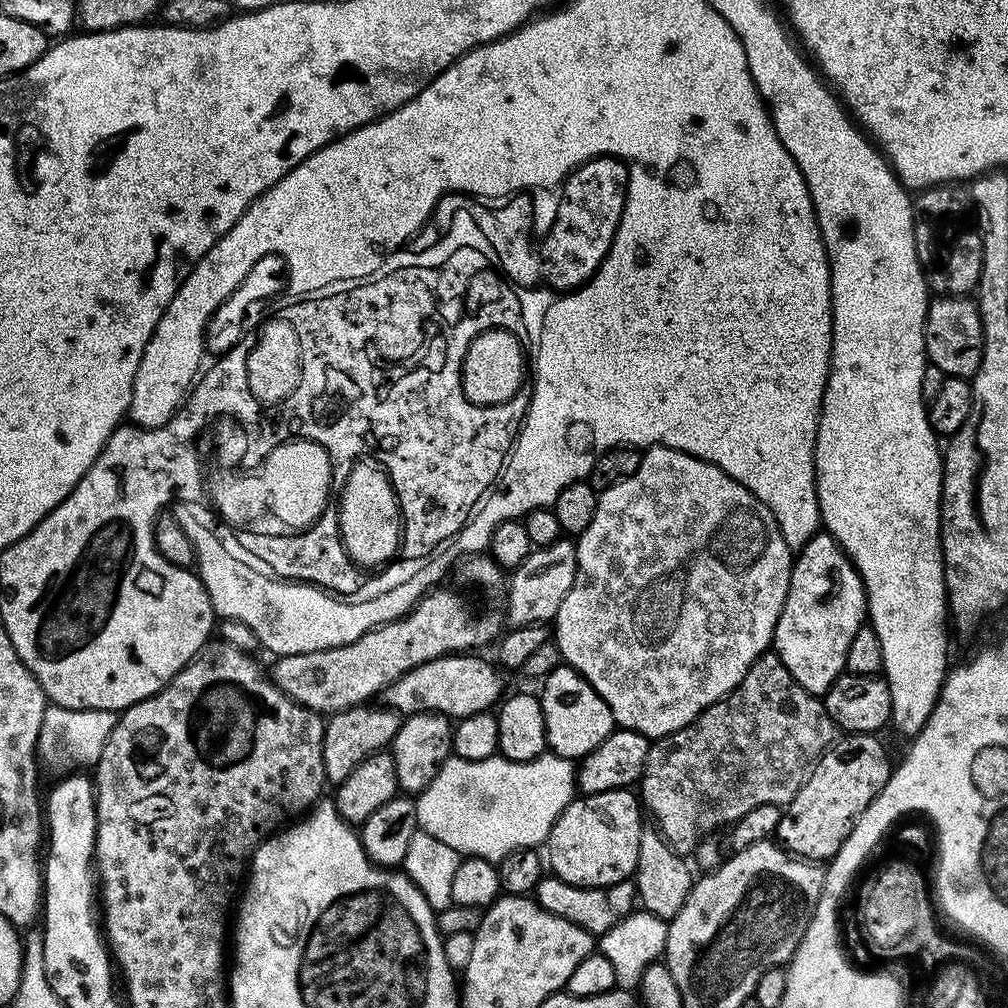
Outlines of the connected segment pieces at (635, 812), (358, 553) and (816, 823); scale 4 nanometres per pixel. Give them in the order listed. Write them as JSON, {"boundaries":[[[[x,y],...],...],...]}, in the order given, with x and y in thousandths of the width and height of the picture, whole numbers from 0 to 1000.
{"boundaries":[[[[614,782],[568,792],[550,815],[542,834],[542,857],[558,875],[582,881],[609,879],[631,864],[637,799],[630,785]]],[[[354,458],[350,460],[347,470],[343,474],[340,484],[336,485],[337,504],[335,513],[337,522],[337,534],[345,553],[358,564],[376,564],[386,559],[397,547],[399,535],[399,517],[397,514],[397,500],[393,496],[393,487],[389,485],[389,478],[385,475],[384,468],[376,459],[361,460],[365,458]]],[[[864,726],[837,728],[813,749],[792,788],[788,788],[785,796],[775,805],[768,829],[779,845],[803,855],[821,855],[831,847],[831,843],[835,843],[835,835],[843,831],[851,812],[855,812],[865,795],[880,780],[887,765],[887,754],[881,751],[881,742],[873,732]]]]}

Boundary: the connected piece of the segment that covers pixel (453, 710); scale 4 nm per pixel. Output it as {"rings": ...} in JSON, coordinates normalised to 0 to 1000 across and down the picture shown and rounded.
{"rings":[[[449,649],[419,657],[419,661],[411,661],[406,667],[399,669],[399,673],[387,677],[381,683],[380,701],[390,702],[401,712],[416,706],[435,706],[449,715],[461,714],[466,708],[491,703],[501,689],[497,664],[476,651],[479,650]]]}

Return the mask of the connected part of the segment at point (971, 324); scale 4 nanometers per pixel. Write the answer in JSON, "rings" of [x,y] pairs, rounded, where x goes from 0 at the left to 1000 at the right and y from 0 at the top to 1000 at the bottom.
{"rings":[[[935,293],[922,297],[921,311],[917,316],[917,352],[920,360],[935,367],[938,374],[963,375],[974,359],[975,342],[974,315],[967,297]]]}

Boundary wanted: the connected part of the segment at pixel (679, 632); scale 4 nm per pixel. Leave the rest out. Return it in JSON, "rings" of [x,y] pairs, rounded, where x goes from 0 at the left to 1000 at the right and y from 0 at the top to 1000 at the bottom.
{"rings":[[[647,442],[636,451],[633,466],[629,466],[629,470],[625,470],[625,474],[621,474],[617,478],[613,478],[613,482],[605,482],[601,487],[594,489],[595,497],[593,498],[593,506],[589,506],[589,518],[585,518],[585,522],[581,522],[581,526],[573,533],[571,540],[571,572],[569,573],[569,581],[565,581],[565,589],[562,589],[562,593],[558,593],[558,601],[554,601],[554,609],[550,616],[550,637],[556,646],[557,656],[563,662],[578,671],[580,677],[587,682],[591,688],[603,697],[607,704],[608,715],[616,722],[624,722],[630,726],[635,726],[644,732],[654,732],[664,730],[666,726],[671,726],[675,722],[680,722],[682,718],[686,718],[688,712],[692,712],[692,708],[696,708],[708,696],[712,696],[717,690],[723,690],[734,678],[736,673],[742,667],[742,663],[759,647],[763,646],[766,630],[770,624],[772,613],[776,609],[776,601],[780,597],[780,589],[784,581],[784,569],[786,568],[786,561],[788,559],[787,545],[776,534],[772,518],[768,514],[768,510],[764,510],[764,506],[752,494],[748,494],[748,490],[744,490],[744,486],[740,486],[740,482],[736,482],[728,474],[724,474],[712,462],[708,462],[699,456],[688,454],[680,448],[674,448],[668,444],[656,444]]]}

